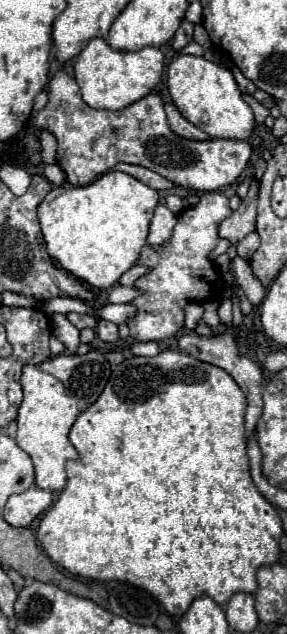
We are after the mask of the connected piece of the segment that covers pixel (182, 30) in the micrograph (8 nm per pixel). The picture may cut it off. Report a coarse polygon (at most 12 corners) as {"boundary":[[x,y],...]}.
{"boundary":[[180,23],[172,49],[180,51],[192,41],[192,23]]}

